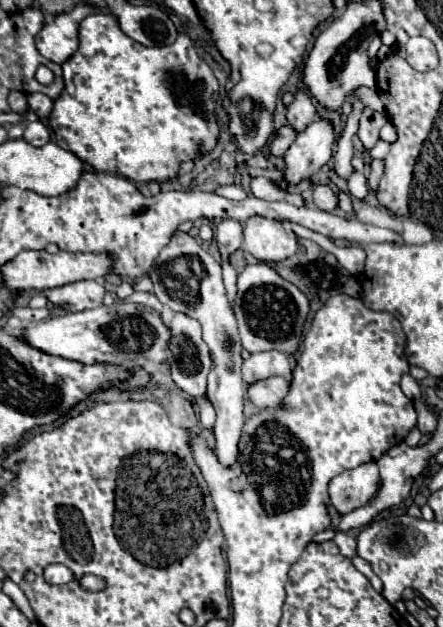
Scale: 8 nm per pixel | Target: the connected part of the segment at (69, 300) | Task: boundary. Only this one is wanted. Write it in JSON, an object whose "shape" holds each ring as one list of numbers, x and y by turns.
{"shape":[[87,279,87,281,75,281,57,289,47,289,43,291,51,303,65,311,85,311,93,307,103,305,103,295,105,287,97,279]]}

